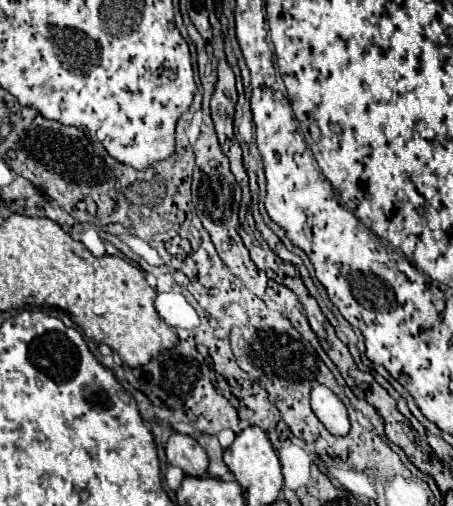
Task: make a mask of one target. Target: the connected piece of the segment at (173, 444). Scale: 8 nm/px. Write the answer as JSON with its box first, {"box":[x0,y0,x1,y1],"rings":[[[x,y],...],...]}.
{"box":[166,432,208,476],"rings":[[[174,432],[166,444],[170,466],[178,466],[184,476],[204,476],[208,470],[208,456],[204,448],[190,436]]]}

